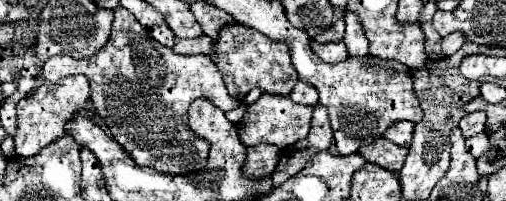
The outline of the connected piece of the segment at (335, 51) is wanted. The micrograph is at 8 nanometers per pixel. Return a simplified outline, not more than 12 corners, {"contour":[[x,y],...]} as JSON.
{"contour":[[311,43],[325,63],[339,63],[349,57],[339,43]]}

